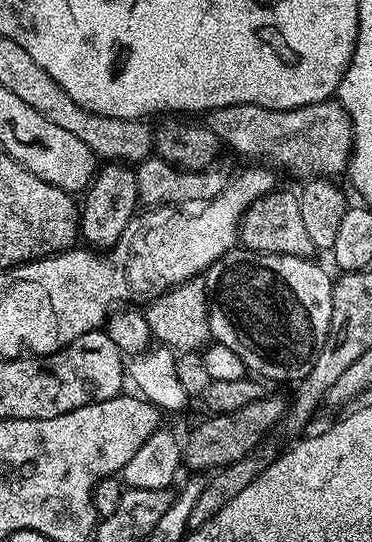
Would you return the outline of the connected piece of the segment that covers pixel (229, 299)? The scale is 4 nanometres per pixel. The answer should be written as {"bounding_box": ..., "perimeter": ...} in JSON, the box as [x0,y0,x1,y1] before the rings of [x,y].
{"bounding_box":[204,248,334,384],"perimeter":[[[235,248],[206,267],[204,281],[210,304],[211,339],[224,344],[224,348],[232,348],[232,352],[244,360],[251,375],[294,384],[314,371],[314,361],[324,348],[330,331],[334,291],[332,278],[326,275],[324,267],[317,266],[314,261],[313,257],[258,254],[254,250]]]}

